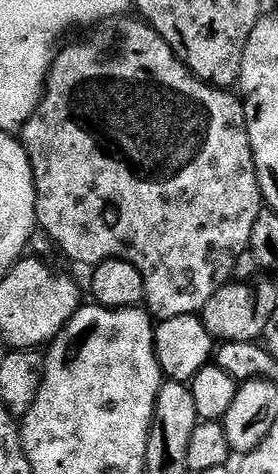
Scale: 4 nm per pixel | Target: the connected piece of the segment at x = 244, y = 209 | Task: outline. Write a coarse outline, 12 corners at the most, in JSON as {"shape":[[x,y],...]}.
{"shape":[[139,17],[52,58],[36,224],[196,314],[262,208],[243,101]]}

